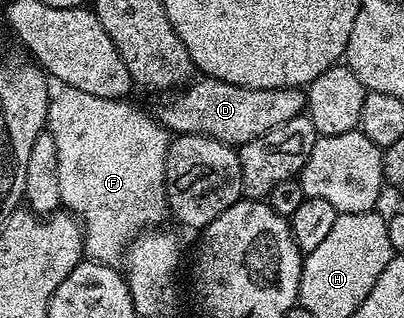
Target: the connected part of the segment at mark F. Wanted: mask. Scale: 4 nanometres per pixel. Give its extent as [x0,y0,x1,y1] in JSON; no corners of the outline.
[46,87,169,264]

